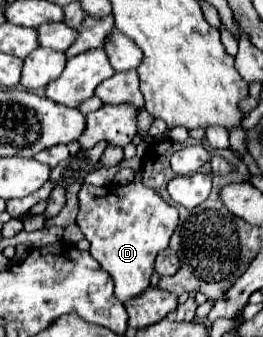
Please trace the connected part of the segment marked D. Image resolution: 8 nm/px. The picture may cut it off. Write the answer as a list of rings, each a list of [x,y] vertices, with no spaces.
[[[132,182],[126,186],[120,184],[108,184],[108,186],[90,186],[84,184],[78,192],[78,218],[76,224],[84,232],[86,240],[90,242],[90,254],[100,262],[102,270],[106,270],[114,278],[116,286],[116,298],[122,302],[134,300],[150,286],[150,276],[154,274],[154,258],[160,250],[168,248],[168,240],[172,232],[178,226],[178,210],[176,206],[170,206],[156,190],[146,188],[140,182]]]

